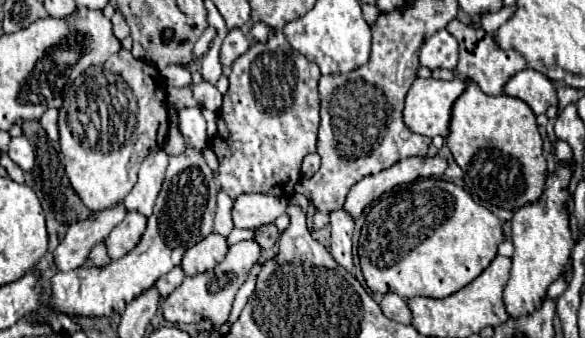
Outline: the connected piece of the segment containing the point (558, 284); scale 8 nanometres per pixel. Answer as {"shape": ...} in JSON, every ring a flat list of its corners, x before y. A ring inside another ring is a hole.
{"shape":[[560,276,554,284,550,284,548,286,548,292,546,292,546,296,544,296,544,300,554,300,554,298,558,298,558,296,562,296,562,292,568,288,568,282]]}

